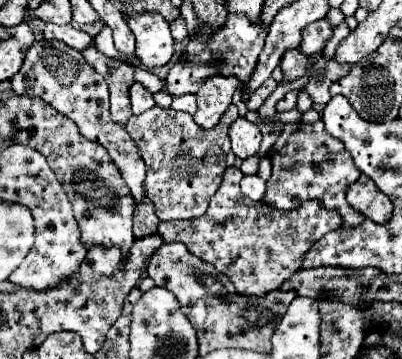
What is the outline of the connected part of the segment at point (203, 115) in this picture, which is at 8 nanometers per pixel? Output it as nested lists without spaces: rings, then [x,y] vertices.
[[[216,74],[208,78],[200,90],[198,96],[198,110],[194,114],[194,120],[202,128],[212,128],[220,122],[226,108],[232,104],[232,94],[238,88],[238,78]]]

